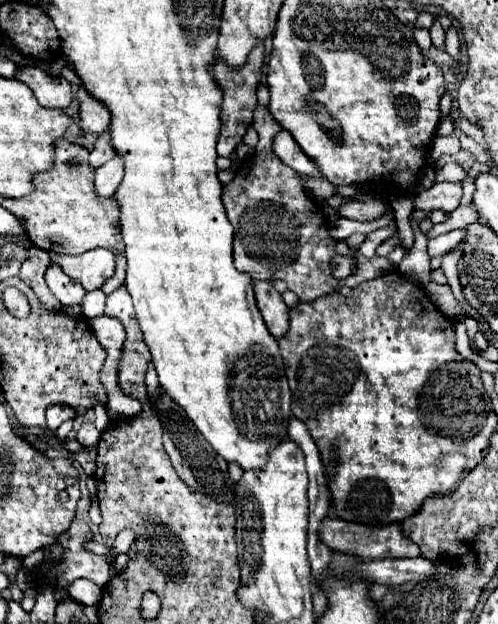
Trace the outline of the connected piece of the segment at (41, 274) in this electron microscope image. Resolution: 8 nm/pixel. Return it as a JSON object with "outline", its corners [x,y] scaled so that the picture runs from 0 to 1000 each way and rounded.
{"outline":[[[62,397],[58,401],[58,410],[54,417],[42,423],[42,436],[38,436],[38,446],[50,449],[66,468],[74,471],[74,478],[82,478],[82,487],[94,494],[94,497],[122,497],[122,484],[114,484],[114,474],[98,465],[94,452],[90,452],[90,433],[94,426],[102,423],[98,417],[98,404],[94,401],[82,401],[82,397]]]}

